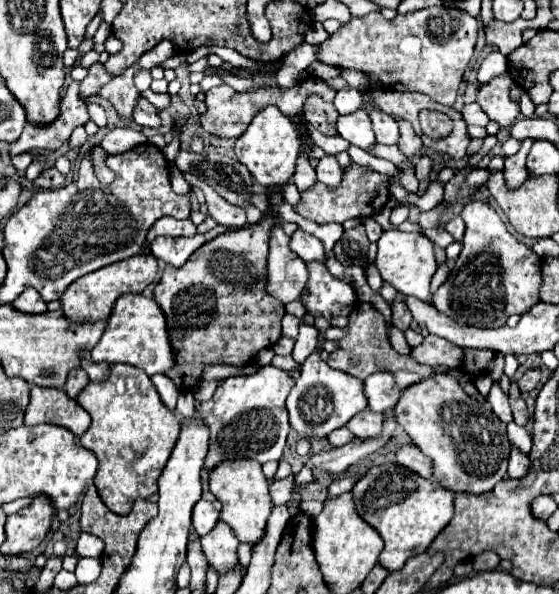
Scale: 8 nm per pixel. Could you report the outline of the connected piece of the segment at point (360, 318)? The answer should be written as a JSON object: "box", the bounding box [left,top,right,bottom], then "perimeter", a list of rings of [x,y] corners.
{"box":[326,303,436,389],"perimeter":[[[360,303],[356,305],[356,309],[350,313],[348,317],[348,332],[338,340],[338,349],[330,353],[330,359],[326,361],[332,369],[340,369],[348,375],[354,375],[358,379],[366,379],[368,375],[376,373],[376,371],[384,371],[388,369],[390,373],[394,373],[396,383],[400,385],[400,389],[406,389],[414,383],[420,383],[432,375],[436,375],[436,371],[432,367],[424,367],[424,365],[416,365],[416,361],[412,361],[410,355],[398,355],[392,345],[386,339],[386,323],[384,317],[368,303]]]}

